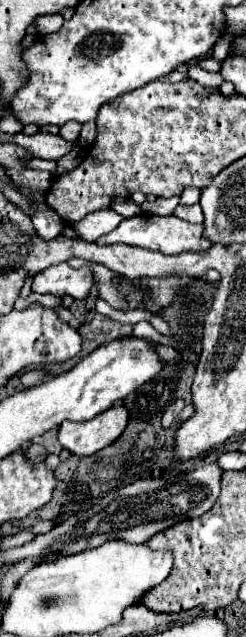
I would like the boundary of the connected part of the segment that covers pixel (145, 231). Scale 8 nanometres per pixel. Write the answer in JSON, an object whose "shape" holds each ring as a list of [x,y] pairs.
{"shape":[[[135,215],[129,219],[123,219],[117,229],[111,233],[103,235],[97,239],[99,245],[113,245],[113,243],[125,243],[125,245],[135,245],[135,247],[145,247],[151,251],[159,251],[163,255],[177,255],[183,251],[207,251],[213,247],[213,243],[203,235],[205,227],[195,225],[189,221],[183,221],[175,215],[169,217],[159,217],[159,215]]]}

